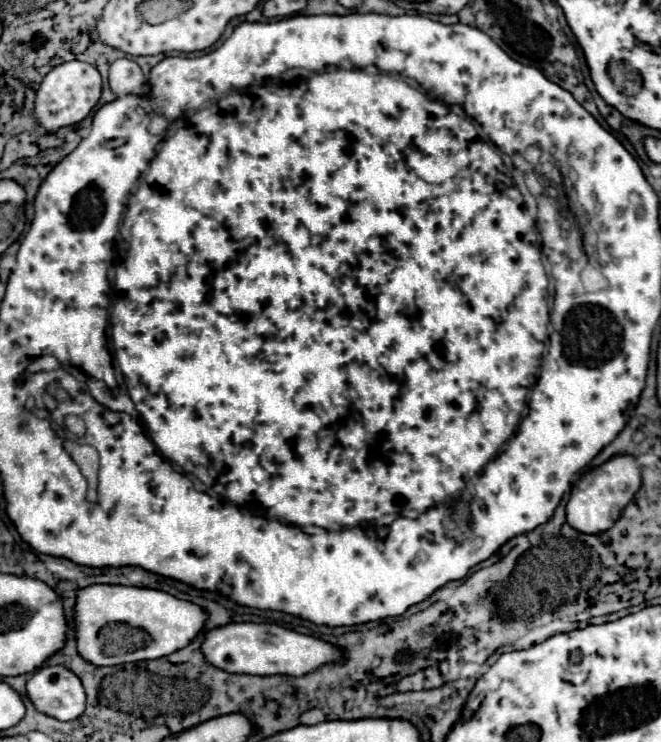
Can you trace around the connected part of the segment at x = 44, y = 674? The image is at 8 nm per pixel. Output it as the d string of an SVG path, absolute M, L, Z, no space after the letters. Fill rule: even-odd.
M39 667L25 685L27 697L37 711L59 721L73 721L85 709L85 691L75 673L57 667Z

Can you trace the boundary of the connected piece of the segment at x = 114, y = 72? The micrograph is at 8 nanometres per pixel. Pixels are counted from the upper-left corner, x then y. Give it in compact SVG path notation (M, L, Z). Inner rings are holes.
M123 57L123 59L117 59L115 63L111 63L111 67L109 67L109 87L117 97L123 97L123 95L143 97L151 91L147 75L129 57Z

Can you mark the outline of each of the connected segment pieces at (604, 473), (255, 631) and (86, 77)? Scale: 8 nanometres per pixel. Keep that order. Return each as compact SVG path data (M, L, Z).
M615 455L607 463L599 465L593 471L581 475L581 479L573 485L571 497L565 505L567 521L579 533L603 533L607 531L627 507L627 503L635 497L637 489L641 487L641 467L637 465L635 457L631 455Z
M229 623L223 627L209 629L201 641L201 653L205 653L205 661L209 661L217 669L225 669L227 673L249 673L249 675L293 675L301 677L317 667L341 659L341 651L335 645L329 645L317 637L301 635L289 629L283 629L273 623Z
M83 61L61 63L53 67L45 75L43 83L39 85L33 117L39 123L39 127L43 127L47 133L55 133L61 127L83 121L91 113L91 109L97 105L99 97L101 97L101 75L97 73L93 65L83 63Z

